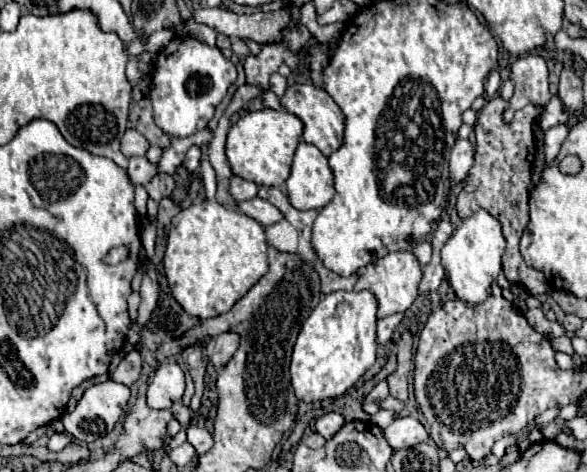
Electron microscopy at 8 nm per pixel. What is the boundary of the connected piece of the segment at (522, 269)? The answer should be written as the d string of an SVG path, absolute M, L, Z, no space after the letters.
M501 96L491 98L487 106L479 112L475 122L475 164L467 174L463 190L457 198L459 218L471 216L475 210L483 208L495 216L503 226L503 236L507 240L507 252L503 254L503 272L511 284L523 284L533 296L545 294L549 290L547 280L535 268L529 268L519 252L519 240L527 228L527 198L531 186L531 162L535 154L533 142L533 122L541 116L543 108L525 106L517 110L511 122L503 120L503 112L509 108L509 102Z

